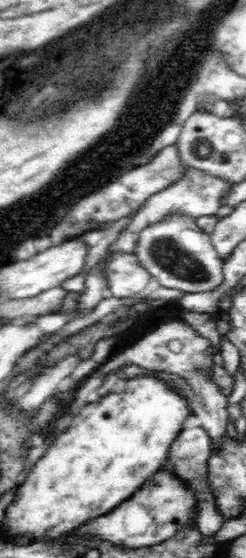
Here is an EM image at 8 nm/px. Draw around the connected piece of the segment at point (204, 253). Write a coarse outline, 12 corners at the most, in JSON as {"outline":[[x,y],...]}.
{"outline":[[173,213],[141,229],[135,255],[167,289],[223,283],[210,234]]}

